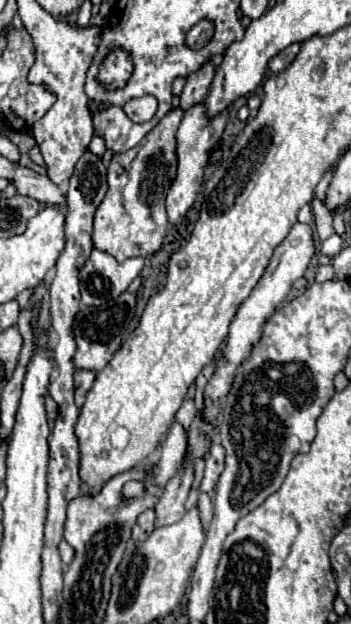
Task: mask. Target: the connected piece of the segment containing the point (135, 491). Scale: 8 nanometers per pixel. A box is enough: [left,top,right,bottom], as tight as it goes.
[123,480,147,500]

